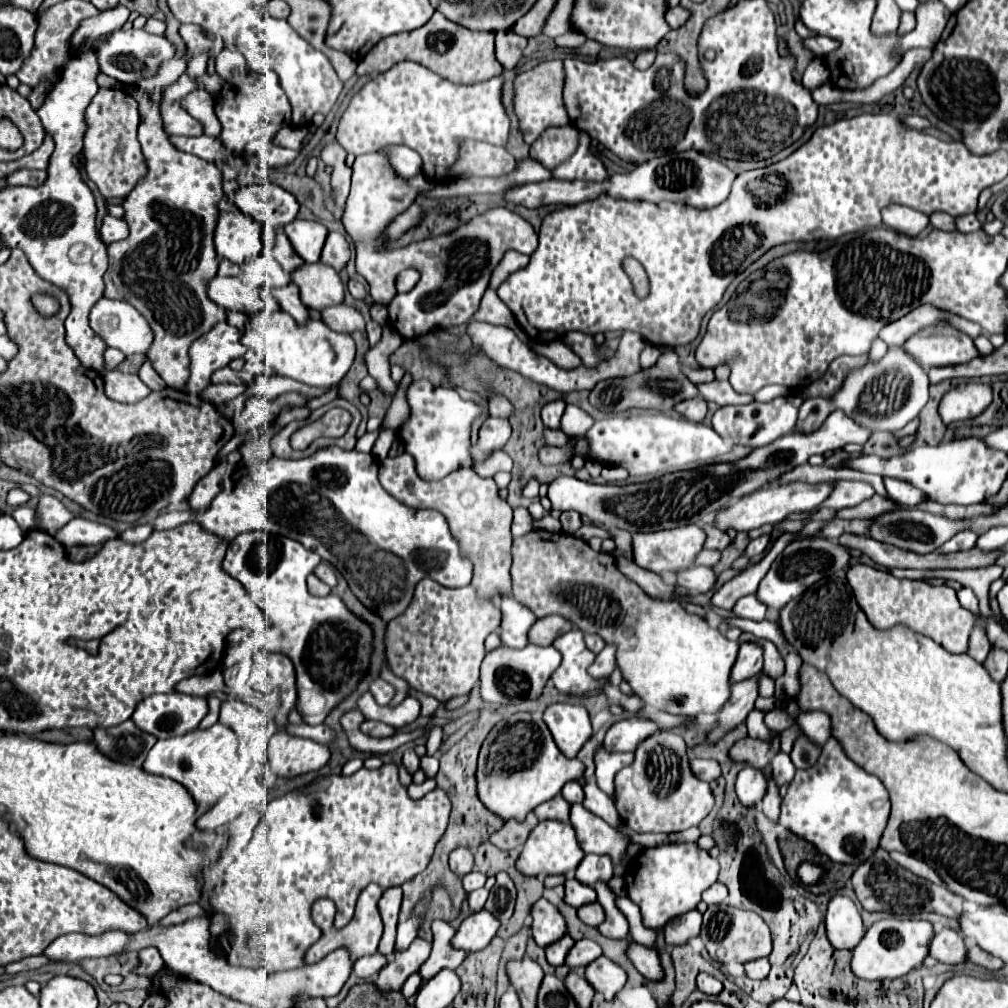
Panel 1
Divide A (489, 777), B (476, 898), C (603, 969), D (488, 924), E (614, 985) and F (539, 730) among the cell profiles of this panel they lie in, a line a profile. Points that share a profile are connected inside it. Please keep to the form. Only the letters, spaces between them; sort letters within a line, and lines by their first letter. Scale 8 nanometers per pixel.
A F
B
C E
D

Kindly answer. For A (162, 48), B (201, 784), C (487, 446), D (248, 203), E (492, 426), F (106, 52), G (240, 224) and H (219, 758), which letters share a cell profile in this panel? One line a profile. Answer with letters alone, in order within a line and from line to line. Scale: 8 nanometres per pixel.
A F
B H
C E
D
G

